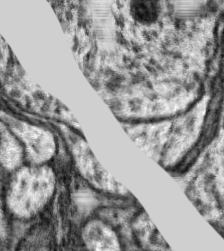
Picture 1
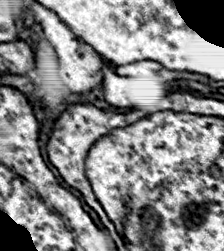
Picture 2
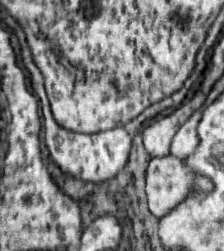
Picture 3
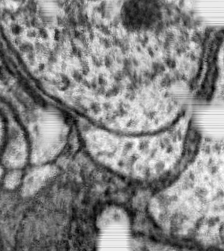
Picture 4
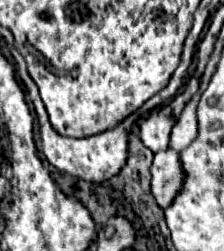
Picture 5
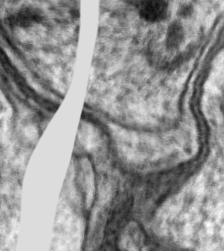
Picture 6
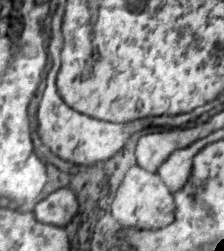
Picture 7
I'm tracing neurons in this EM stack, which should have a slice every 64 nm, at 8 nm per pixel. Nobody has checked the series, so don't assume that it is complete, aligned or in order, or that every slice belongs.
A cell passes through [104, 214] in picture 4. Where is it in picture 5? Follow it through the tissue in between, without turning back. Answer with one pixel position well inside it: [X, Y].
[117, 234]

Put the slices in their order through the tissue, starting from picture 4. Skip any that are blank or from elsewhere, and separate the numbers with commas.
4, 1, 7, 3, 5, 6, 2

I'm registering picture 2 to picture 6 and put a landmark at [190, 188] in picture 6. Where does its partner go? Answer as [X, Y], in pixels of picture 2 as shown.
[23, 131]

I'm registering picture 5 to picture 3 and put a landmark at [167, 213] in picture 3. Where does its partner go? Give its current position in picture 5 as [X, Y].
[179, 205]

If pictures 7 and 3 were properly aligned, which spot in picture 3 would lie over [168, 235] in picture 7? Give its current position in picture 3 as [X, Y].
[214, 206]

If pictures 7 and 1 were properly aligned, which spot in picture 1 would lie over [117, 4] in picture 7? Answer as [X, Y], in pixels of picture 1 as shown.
[156, 17]

